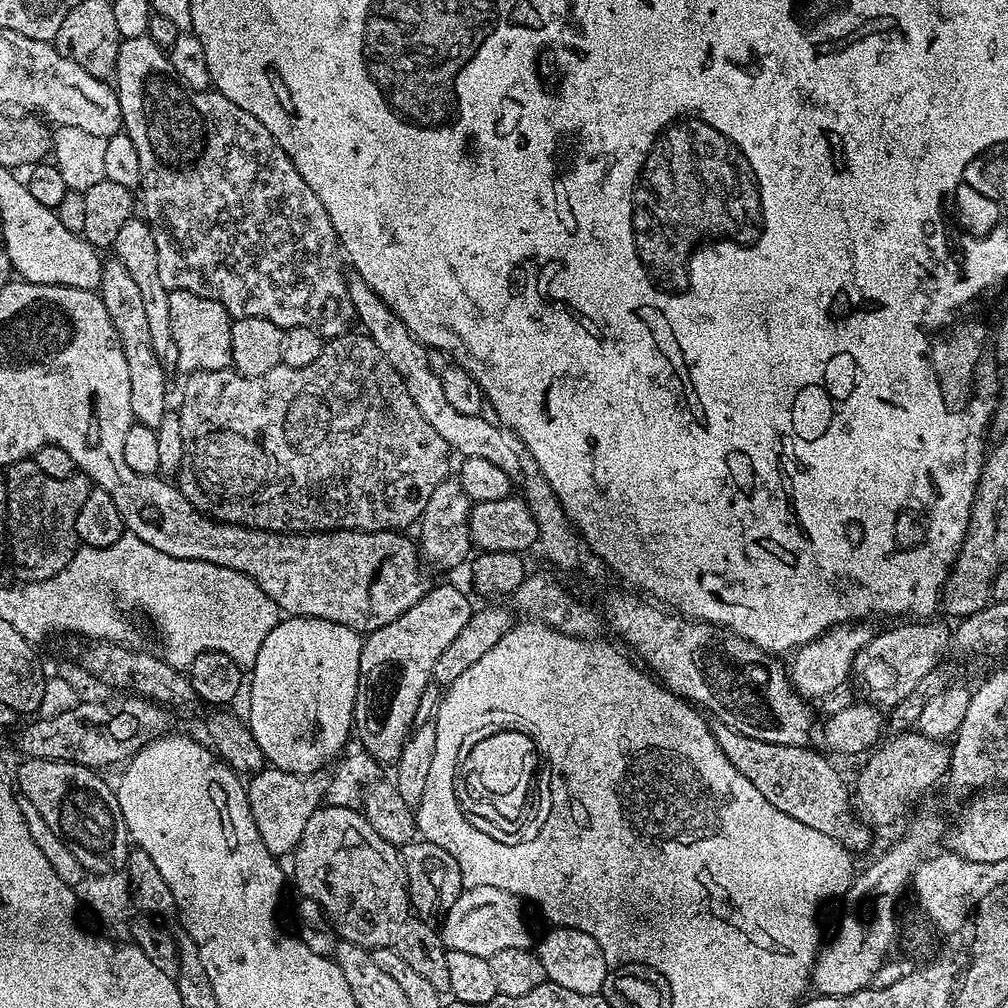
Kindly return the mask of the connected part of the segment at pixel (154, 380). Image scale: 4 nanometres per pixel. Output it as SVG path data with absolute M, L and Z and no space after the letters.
M115 258L105 259L100 266L100 286L98 289L106 314L114 322L116 337L122 354L126 356L126 371L130 374L130 410L133 421L156 429L162 422L165 412L169 411L168 392L164 389L165 361L154 354L154 342L150 342L150 325L146 319L146 310L142 303L142 294L130 275L130 270L122 266Z

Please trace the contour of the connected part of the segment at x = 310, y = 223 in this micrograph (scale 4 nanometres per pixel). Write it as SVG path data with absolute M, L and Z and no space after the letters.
M146 34L129 40L121 39L116 59L114 87L124 119L123 131L130 138L130 142L134 142L134 150L138 152L140 171L138 200L139 203L140 200L144 203L142 216L152 227L154 242L158 246L158 278L162 278L162 286L169 292L186 290L190 294L210 298L224 307L233 318L241 316L266 318L279 328L312 329L325 338L341 336L349 331L350 322L353 323L355 319L355 312L353 303L350 302L347 275L342 270L344 264L333 223L330 222L329 214L326 213L326 208L319 201L317 194L303 181L293 160L288 157L286 150L282 150L282 146L278 146L270 130L266 130L266 126L262 126L262 122L258 122L254 114L246 114L242 106L234 106L234 102L230 102L230 98L226 98L221 92L215 90L193 92L191 88L185 88L183 84L177 82L165 49L158 47Z

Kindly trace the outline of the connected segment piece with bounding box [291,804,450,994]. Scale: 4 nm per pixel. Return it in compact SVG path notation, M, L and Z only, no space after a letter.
M328 804L314 814L310 814L310 822L306 822L306 830L302 830L302 838L291 857L292 876L304 896L309 896L317 904L319 911L326 917L331 929L340 940L348 940L359 948L394 950L405 962L410 962L418 974L426 979L441 994L448 992L450 973L446 970L446 949L440 941L439 931L429 921L420 919L412 909L408 897L408 879L404 877L404 864L400 861L397 845L386 842L366 822L363 811L355 807L334 806Z

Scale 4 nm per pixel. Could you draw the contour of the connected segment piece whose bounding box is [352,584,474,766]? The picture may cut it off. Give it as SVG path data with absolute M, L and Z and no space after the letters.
M440 584L437 588L429 587L424 597L410 610L406 610L394 622L382 626L378 630L367 633L363 637L364 645L358 666L358 686L354 702L354 736L360 739L360 744L380 764L395 765L396 759L402 754L402 746L408 741L418 712L418 702L422 698L422 690L430 687L434 662L454 637L460 633L462 626L471 618L474 604L468 601L468 596L460 588L452 584Z

